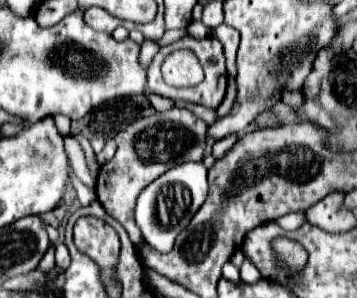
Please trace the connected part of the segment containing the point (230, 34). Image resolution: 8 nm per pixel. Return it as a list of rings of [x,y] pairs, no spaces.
[[[221,24],[213,30],[213,36],[217,36],[217,40],[223,44],[225,50],[225,58],[227,58],[227,74],[229,78],[235,78],[235,54],[239,48],[239,32],[227,24]]]

